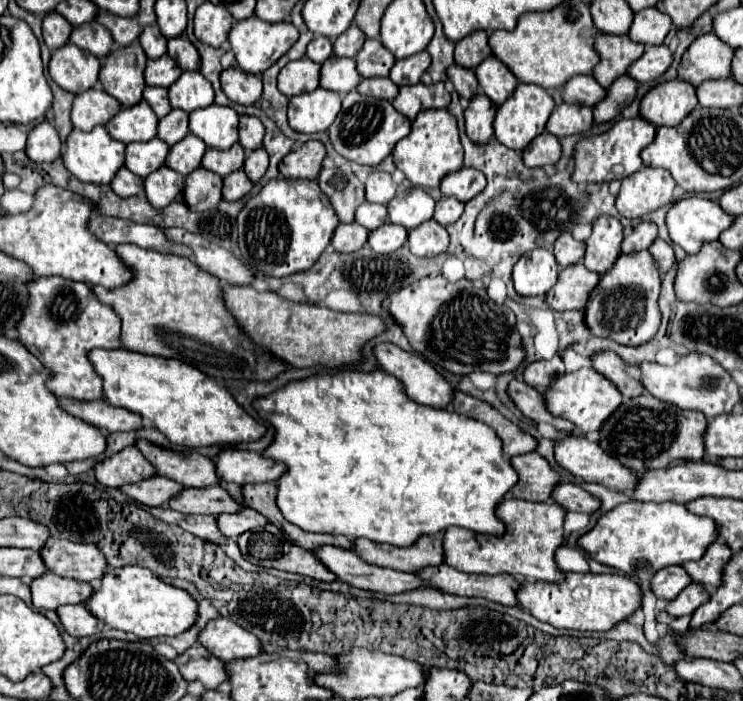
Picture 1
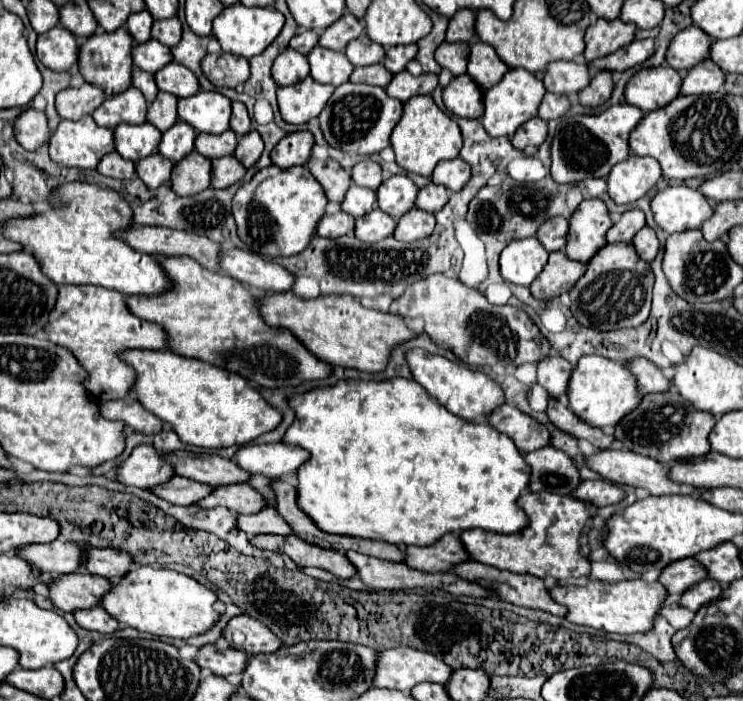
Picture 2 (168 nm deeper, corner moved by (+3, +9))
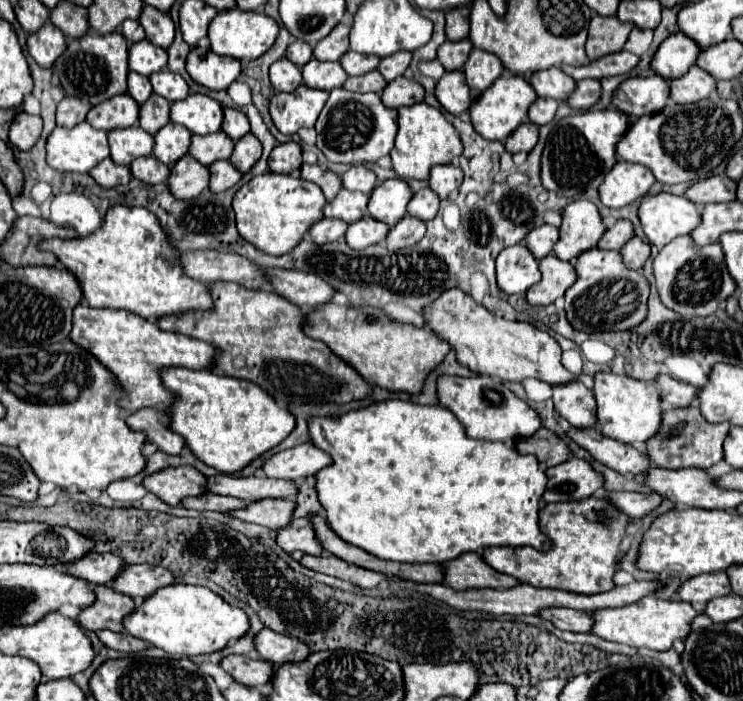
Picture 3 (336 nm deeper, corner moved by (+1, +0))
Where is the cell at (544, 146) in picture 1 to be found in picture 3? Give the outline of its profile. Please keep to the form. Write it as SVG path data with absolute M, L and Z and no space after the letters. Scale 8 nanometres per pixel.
M522 122L522 126L518 126L518 130L514 130L514 134L510 134L510 138L506 138L504 148L514 154L514 152L530 152L538 142L538 126L534 126L532 122Z

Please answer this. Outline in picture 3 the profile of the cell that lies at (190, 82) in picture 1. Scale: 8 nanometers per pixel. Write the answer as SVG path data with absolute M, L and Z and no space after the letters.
M170 70L150 74L150 84L154 88L154 94L164 96L168 102L184 100L188 96L188 84L184 82L184 78Z

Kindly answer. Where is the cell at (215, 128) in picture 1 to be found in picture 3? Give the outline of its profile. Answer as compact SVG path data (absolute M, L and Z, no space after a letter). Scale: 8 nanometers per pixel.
M190 94L170 106L170 120L186 126L192 134L212 134L220 130L222 106L204 94Z

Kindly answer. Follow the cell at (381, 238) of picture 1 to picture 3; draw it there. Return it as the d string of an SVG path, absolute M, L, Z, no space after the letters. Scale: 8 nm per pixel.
M368 214L362 216L358 222L352 222L346 230L346 242L352 250L364 250L366 246L372 246L386 238L388 226L370 218Z

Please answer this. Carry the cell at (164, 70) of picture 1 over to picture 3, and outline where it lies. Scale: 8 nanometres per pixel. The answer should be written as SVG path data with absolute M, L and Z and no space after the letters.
M148 40L136 42L128 50L128 66L130 66L130 70L134 70L142 76L164 70L166 68L166 50L154 46Z

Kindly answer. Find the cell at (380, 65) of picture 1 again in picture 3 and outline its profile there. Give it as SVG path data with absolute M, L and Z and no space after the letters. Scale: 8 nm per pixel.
M348 50L348 52L340 58L340 64L342 64L342 68L346 70L348 76L362 76L362 74L378 68L378 62L380 62L378 56L358 54L358 52L352 52L352 50Z

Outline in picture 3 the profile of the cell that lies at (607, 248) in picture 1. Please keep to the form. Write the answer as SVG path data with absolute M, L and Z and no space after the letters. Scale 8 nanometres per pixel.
M576 200L564 208L558 230L560 238L554 244L554 254L562 260L574 260L580 252L596 248L606 228L592 202Z

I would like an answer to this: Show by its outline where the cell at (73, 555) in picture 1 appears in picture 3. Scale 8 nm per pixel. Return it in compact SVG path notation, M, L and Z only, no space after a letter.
M134 564L126 566L122 574L114 580L114 590L122 592L132 598L142 598L146 600L154 590L160 590L162 586L170 586L176 582L176 576L154 564Z

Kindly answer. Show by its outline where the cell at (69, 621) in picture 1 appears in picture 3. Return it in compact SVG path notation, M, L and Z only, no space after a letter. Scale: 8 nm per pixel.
M100 630L98 632L98 638L102 640L104 646L112 648L112 650L118 650L118 652L124 652L124 654L136 654L140 650L146 650L148 644L126 634L126 632L110 632L110 630Z

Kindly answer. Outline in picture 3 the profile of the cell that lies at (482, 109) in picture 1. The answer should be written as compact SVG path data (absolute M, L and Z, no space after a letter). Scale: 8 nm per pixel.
M462 70L444 72L436 84L436 98L450 114L462 114L470 106L470 88Z

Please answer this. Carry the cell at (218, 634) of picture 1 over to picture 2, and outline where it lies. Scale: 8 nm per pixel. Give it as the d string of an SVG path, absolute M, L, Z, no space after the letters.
M236 615L228 621L228 625L222 631L222 637L232 645L234 649L240 649L244 653L256 655L256 653L272 653L282 643L278 637L274 637L272 631L268 631L260 621L248 617L248 615Z

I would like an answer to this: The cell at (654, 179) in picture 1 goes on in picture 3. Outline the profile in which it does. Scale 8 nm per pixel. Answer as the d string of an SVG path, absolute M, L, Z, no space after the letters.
M618 160L616 166L612 166L610 174L606 174L602 186L598 188L600 202L608 208L622 208L642 198L654 182L656 178L646 166Z

